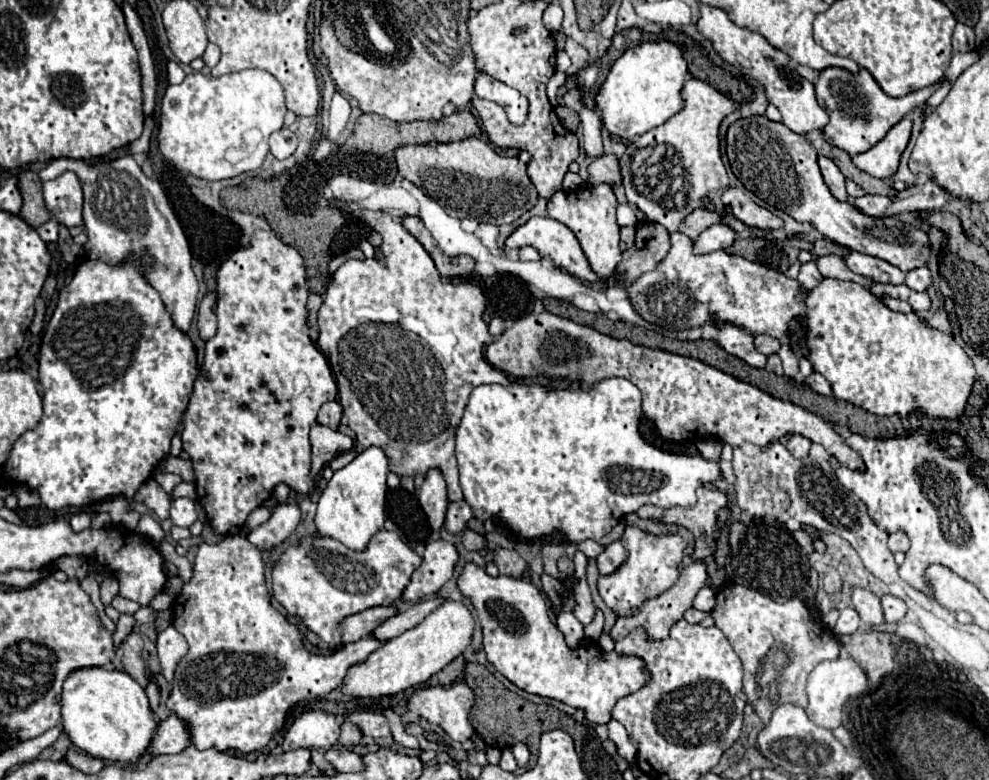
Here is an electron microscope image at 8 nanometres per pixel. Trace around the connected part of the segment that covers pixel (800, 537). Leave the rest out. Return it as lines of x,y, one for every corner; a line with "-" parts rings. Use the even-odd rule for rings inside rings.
800,529
797,532
793,533
792,536
794,537
795,541
800,545
802,550
804,550
806,553
814,552
813,539
807,532

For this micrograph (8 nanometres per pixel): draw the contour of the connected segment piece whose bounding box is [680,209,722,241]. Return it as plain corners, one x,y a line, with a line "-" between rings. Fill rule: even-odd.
696,209
694,213
690,213
682,223
680,223
680,231
684,235
688,235
692,241
698,239
698,235
702,231
706,231
708,227
716,225
722,221
722,213
718,211
708,211
708,209

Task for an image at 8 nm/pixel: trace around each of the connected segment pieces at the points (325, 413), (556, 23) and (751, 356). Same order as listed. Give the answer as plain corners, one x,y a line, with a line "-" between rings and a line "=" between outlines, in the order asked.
330,401
330,403
326,403
326,405
320,407
320,411
318,411
318,423
330,425
332,429
336,429
340,425
342,413
344,413
342,405
338,401
=
550,5
544,11
544,25
550,33
558,33
562,29
562,7
560,5
=
728,321
714,323
714,327
718,331
718,345
722,349
726,349
730,355
740,357
742,361
746,361
752,367
766,367
768,357
756,351
754,335
746,327
734,325

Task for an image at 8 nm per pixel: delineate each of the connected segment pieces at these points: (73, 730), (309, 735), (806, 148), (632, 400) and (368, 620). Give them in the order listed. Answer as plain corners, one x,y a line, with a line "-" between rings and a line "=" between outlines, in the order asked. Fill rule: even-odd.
114,669
78,671
66,679
62,723
76,747
110,763
138,763
158,729
146,691
128,673
=
304,711
294,717
290,729
284,735
282,749
294,751
300,747
330,749
340,737
340,725
336,717
326,711
=
764,115
738,119
726,133
726,153
734,175
756,197
788,213
800,223
810,223
824,237
852,251
884,259
904,273
926,265
930,255
928,235
894,217
870,217
852,203
838,201
822,179
816,149
802,135
790,133
784,123
774,123
=
624,377
602,379
590,389
554,389
540,383
480,385
472,391
456,431
456,459
464,499
480,521
500,521
524,539
562,533
566,545
580,545
586,539
600,541
616,527
618,517
634,513
642,505
694,507
698,487
724,479
720,461
656,449
638,431
640,415
640,391
=
388,605
388,607
372,607
362,613
356,613
354,617
346,617
338,625
342,633
342,643
350,643
350,641
368,637
370,633
374,633
374,629
378,629
384,621
388,621
394,615
398,615
398,609
394,605

